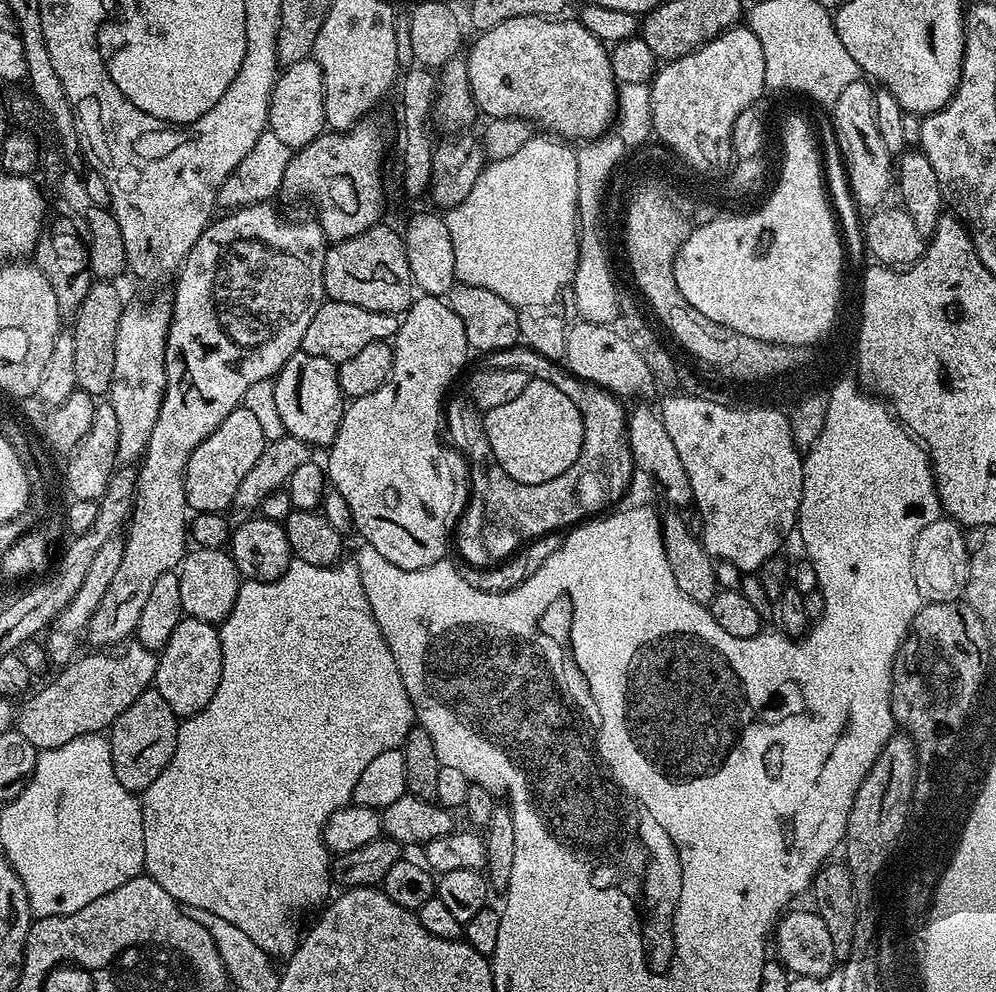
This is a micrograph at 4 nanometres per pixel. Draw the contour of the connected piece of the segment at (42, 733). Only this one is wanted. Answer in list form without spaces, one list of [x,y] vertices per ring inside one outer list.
[[[135,638],[115,645],[114,650],[92,650],[89,653],[89,656],[77,655],[71,662],[63,665],[62,670],[58,671],[60,673],[45,688],[38,689],[36,693],[33,691],[27,697],[29,700],[15,709],[14,728],[23,738],[32,742],[37,750],[66,746],[66,742],[79,736],[100,734],[111,729],[122,710],[126,710],[126,706],[130,706],[141,694],[149,691],[150,685],[156,679],[157,653],[142,646]]]

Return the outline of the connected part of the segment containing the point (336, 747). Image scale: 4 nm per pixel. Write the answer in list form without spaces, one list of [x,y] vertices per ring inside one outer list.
[[[293,559],[288,569],[277,580],[244,580],[241,583],[238,598],[234,602],[234,610],[230,610],[230,614],[225,618],[224,623],[219,625],[220,641],[222,642],[222,682],[218,682],[218,690],[214,690],[214,698],[210,698],[210,702],[202,711],[180,720],[178,746],[174,746],[174,758],[170,758],[166,770],[162,770],[162,774],[158,774],[158,778],[154,778],[154,782],[150,782],[150,786],[142,794],[140,809],[142,810],[142,822],[144,823],[144,872],[147,876],[154,882],[158,882],[158,886],[162,886],[162,890],[166,890],[166,894],[170,894],[170,898],[177,900],[184,908],[198,907],[199,909],[210,910],[211,913],[218,914],[218,917],[230,922],[231,925],[238,926],[255,945],[260,946],[272,958],[278,958],[278,956],[287,958],[294,954],[298,943],[296,912],[302,911],[303,908],[314,907],[328,892],[328,884],[330,885],[330,853],[328,847],[324,844],[324,827],[330,818],[330,814],[334,814],[334,810],[344,808],[347,804],[352,803],[354,786],[358,783],[358,777],[362,774],[362,770],[366,770],[366,765],[374,758],[378,758],[378,754],[382,754],[382,750],[400,748],[414,727],[412,703],[406,694],[406,686],[402,686],[402,674],[398,674],[394,654],[390,654],[390,646],[386,642],[382,630],[378,630],[378,622],[374,618],[372,607],[366,598],[366,590],[362,586],[360,571],[357,570],[355,563],[344,563],[340,562],[333,567],[323,568],[322,566],[310,566],[310,562]]]

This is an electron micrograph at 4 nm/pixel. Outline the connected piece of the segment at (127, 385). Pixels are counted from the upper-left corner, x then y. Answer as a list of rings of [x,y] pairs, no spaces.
[[[167,299],[156,300],[153,304],[132,304],[123,309],[118,322],[118,334],[114,338],[114,366],[112,381],[106,393],[107,403],[114,406],[118,417],[118,442],[116,443],[116,464],[128,466],[139,459],[145,446],[150,442],[150,430],[158,422],[158,410],[166,390],[166,344],[168,328],[172,325],[172,306]]]

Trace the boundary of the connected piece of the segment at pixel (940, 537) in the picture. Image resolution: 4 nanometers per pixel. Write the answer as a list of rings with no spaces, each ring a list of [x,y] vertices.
[[[942,516],[926,526],[916,539],[912,555],[912,573],[923,601],[935,604],[957,601],[965,593],[971,553],[970,544],[967,544],[963,534],[965,535],[961,525],[949,517]]]

